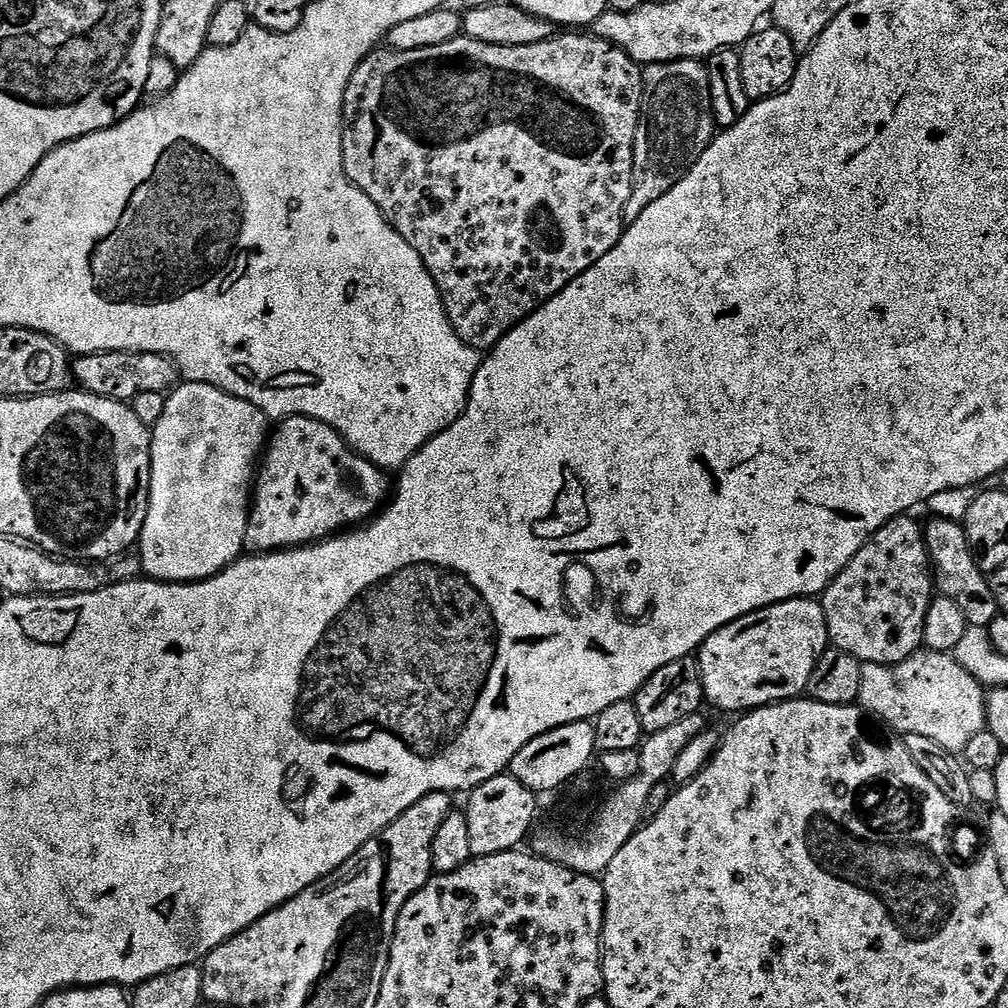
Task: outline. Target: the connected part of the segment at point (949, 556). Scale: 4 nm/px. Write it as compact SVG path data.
M937 518L929 521L924 528L924 541L934 569L935 591L950 598L950 602L956 603L958 610L966 614L971 627L988 629L996 617L1001 615L1001 611L998 602L994 602L994 590L989 577L978 566L978 562L974 562L974 554L970 550L970 542L964 533L963 523Z

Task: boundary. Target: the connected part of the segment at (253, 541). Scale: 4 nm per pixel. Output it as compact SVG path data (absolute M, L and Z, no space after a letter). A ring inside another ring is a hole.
M289 416L288 419L279 421L277 428L280 429L277 432L275 429L274 435L266 445L266 451L262 456L262 467L254 480L254 495L250 500L248 525L246 526L246 538L244 539L244 547L249 553L279 552L285 548L299 548L306 544L315 544L317 540L327 540L329 536L339 533L341 530L348 530L353 526L360 526L371 521L383 509L390 496L389 473L385 469L379 468L378 465L371 464L366 457L357 456L334 429L314 418L306 418L305 416Z

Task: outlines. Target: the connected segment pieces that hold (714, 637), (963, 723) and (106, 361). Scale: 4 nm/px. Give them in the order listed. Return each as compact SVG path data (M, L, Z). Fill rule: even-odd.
M801 598L759 608L710 634L710 638L706 638L704 645L698 649L704 699L724 712L743 714L753 708L764 708L768 704L779 704L782 700L803 697L808 691L810 674L814 674L814 666L818 666L818 658L822 658L829 647L823 603L812 598Z
M921 650L901 664L861 663L860 669L859 707L897 735L924 735L960 754L966 743L985 729L985 689L958 665L955 655Z
M95 352L72 360L72 379L83 391L95 396L131 402L138 394L171 393L177 387L178 373L175 362L162 354Z

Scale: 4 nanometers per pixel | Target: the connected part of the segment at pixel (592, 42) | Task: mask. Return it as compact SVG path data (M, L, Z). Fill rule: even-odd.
M461 34L455 40L442 42L442 46L430 46L426 50L394 50L385 47L383 50L371 52L358 66L358 70L354 70L344 99L344 141L342 142L344 169L350 178L350 182L357 184L366 194L366 198L370 198L370 202L374 202L374 206L378 206L378 210L384 215L388 225L394 230L398 230L398 234L402 234L402 238L406 238L406 242L410 242L410 246L414 246L414 250L418 250L426 270L432 275L438 286L446 314L450 318L458 338L462 338L462 342L466 342L471 348L477 350L490 350L514 325L521 324L531 312L541 308L547 300L554 298L570 282L574 282L574 278L578 278L586 270L590 270L590 266L594 266L594 262L606 258L606 254L610 254L610 250L614 250L614 246L620 241L620 236L624 233L626 227L624 207L626 206L626 198L630 198L630 190L632 189L634 138L640 121L640 103L642 102L643 89L644 74L641 65L635 64L617 44L611 44L591 34L585 34L585 36L560 36L560 34L556 34L546 42L534 42L534 46L494 46L486 42L471 40L468 36Z

